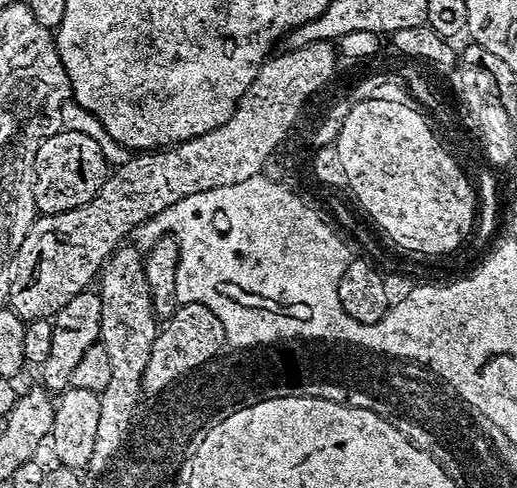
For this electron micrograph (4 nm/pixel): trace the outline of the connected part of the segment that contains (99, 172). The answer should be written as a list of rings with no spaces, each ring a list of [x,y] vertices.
[[[59,130],[47,137],[47,141],[37,144],[36,153],[35,201],[38,212],[43,215],[63,213],[67,209],[87,205],[111,174],[111,166],[104,159],[100,146],[84,133]]]

